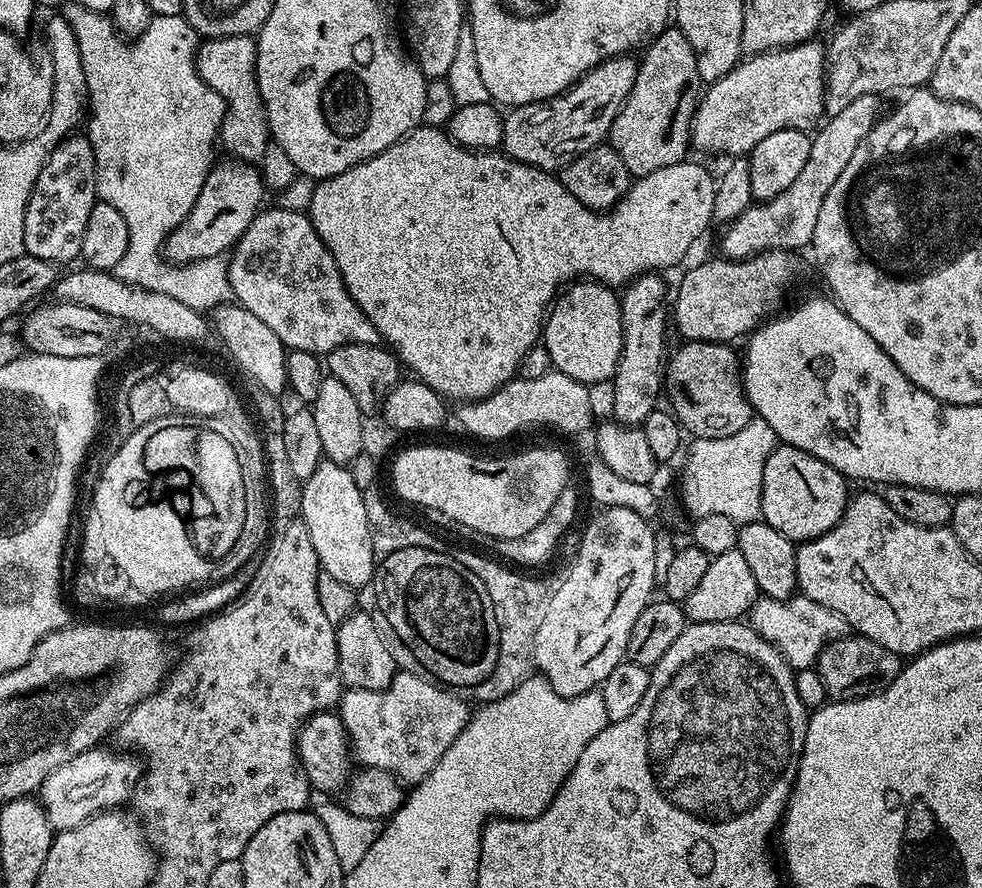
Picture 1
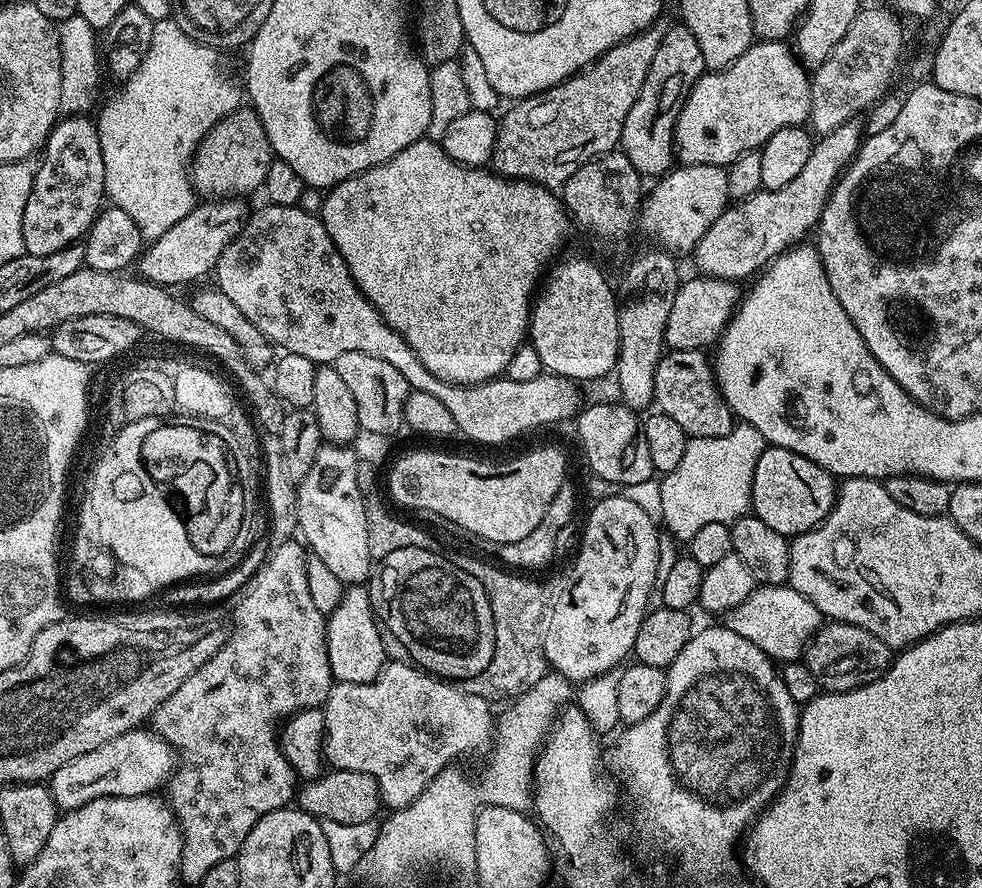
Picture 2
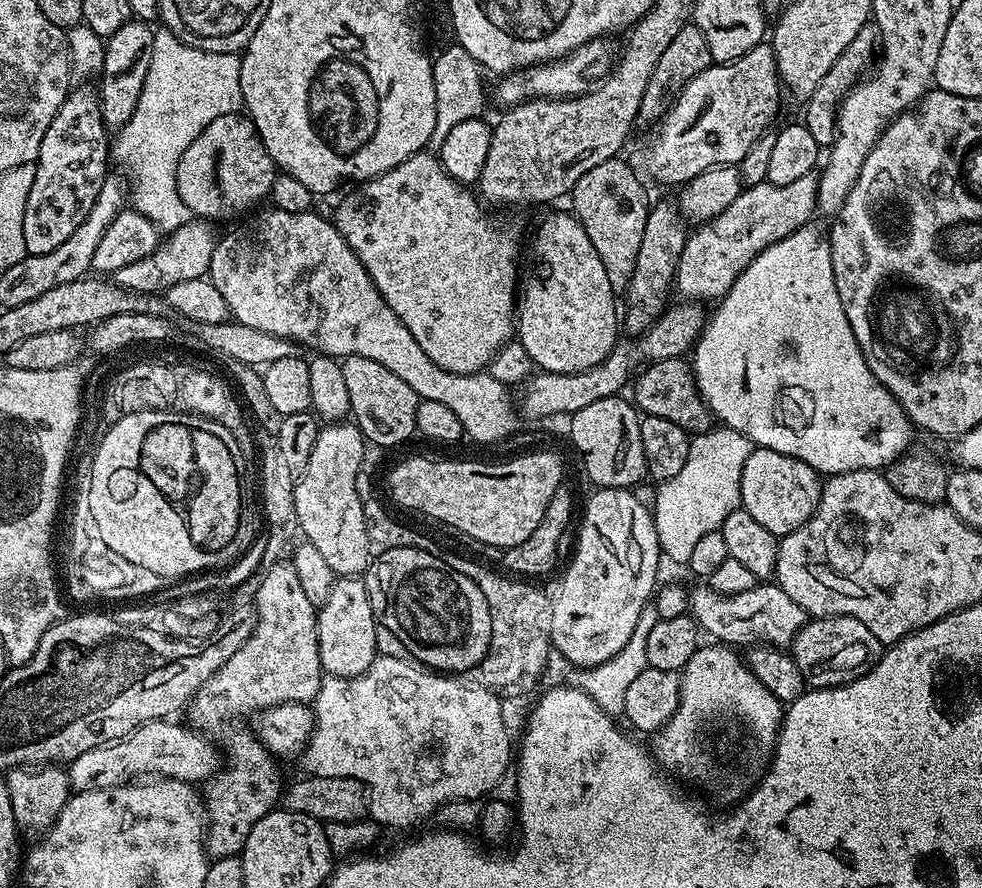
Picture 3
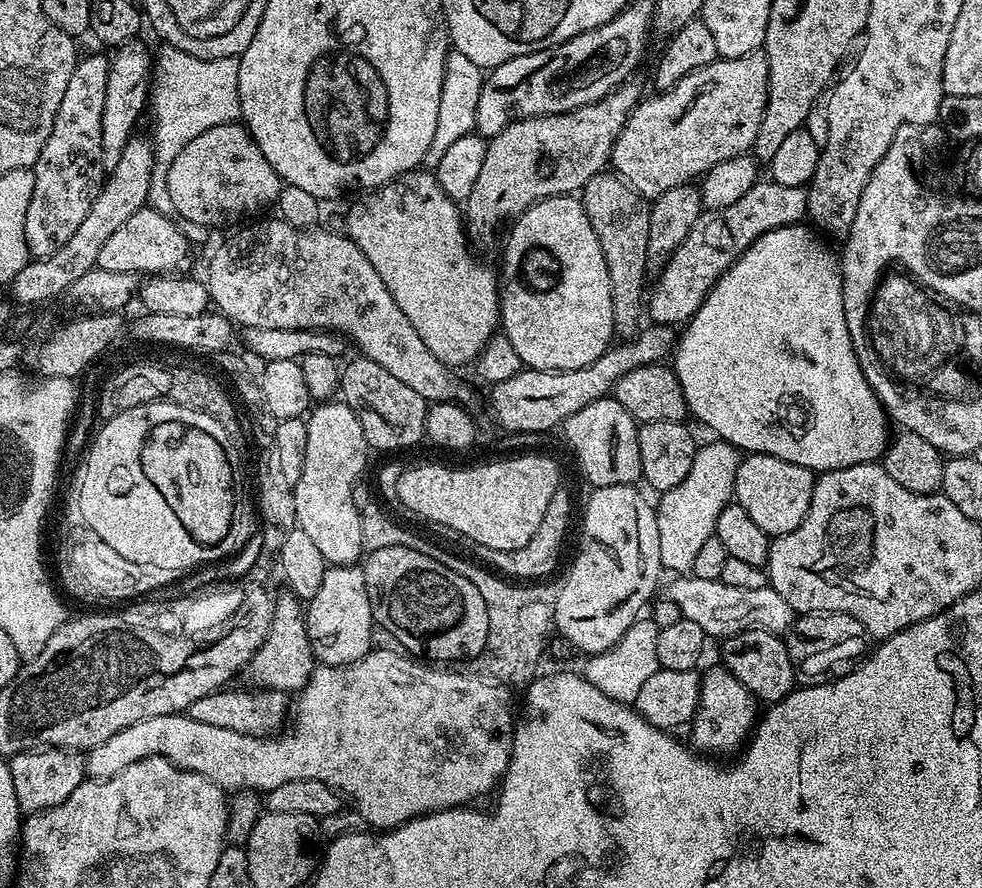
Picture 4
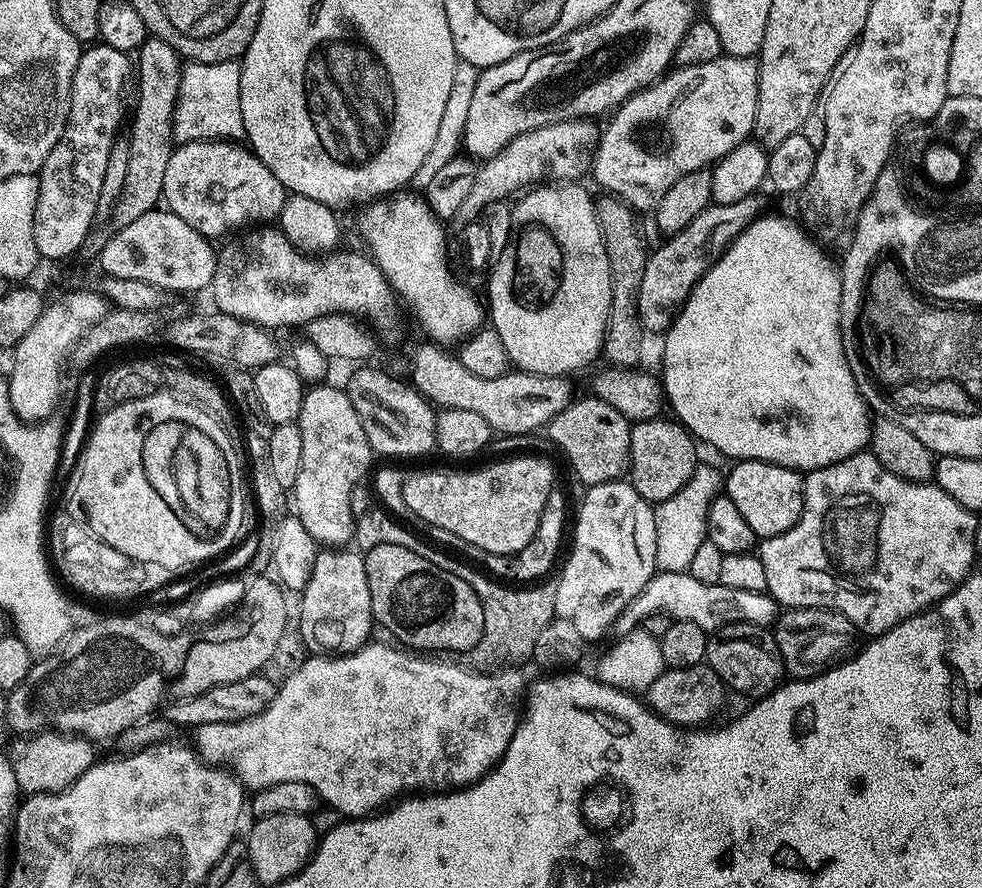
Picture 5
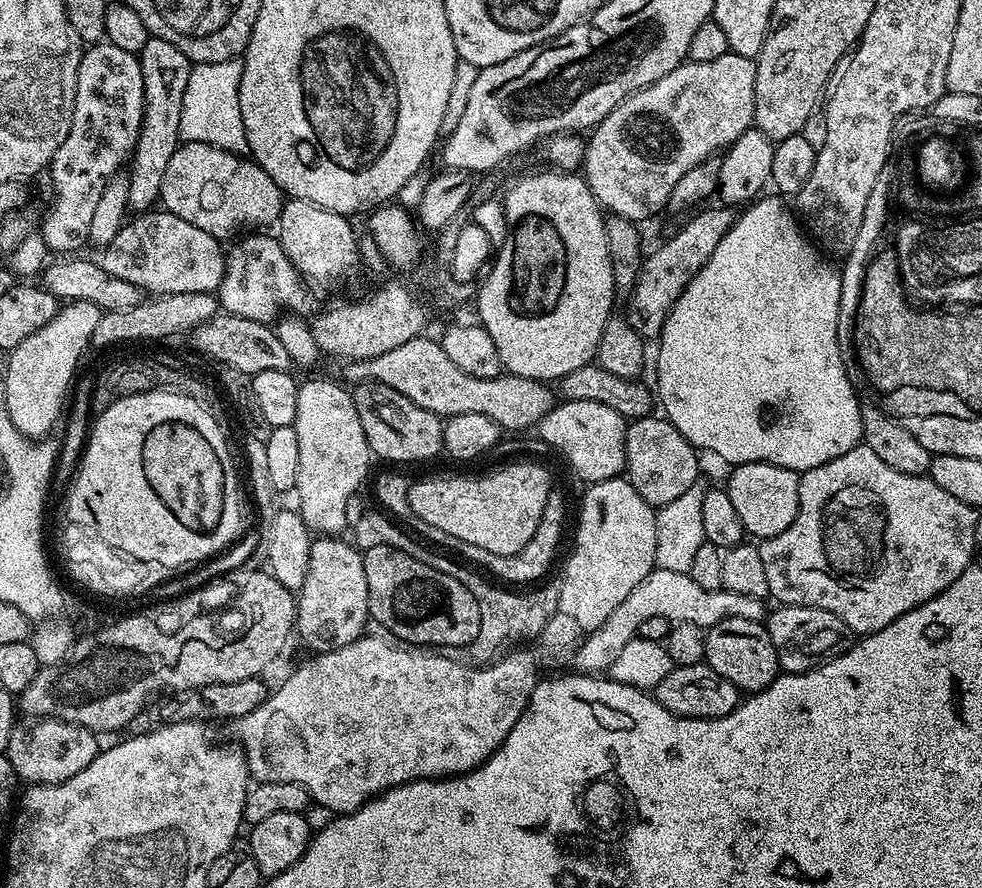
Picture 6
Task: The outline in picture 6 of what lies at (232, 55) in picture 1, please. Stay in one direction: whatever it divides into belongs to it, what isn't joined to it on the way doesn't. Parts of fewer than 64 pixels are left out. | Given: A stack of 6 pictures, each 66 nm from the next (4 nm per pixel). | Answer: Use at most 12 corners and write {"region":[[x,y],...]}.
{"region":[[184,142],[159,203],[225,238],[285,199],[255,160]]}

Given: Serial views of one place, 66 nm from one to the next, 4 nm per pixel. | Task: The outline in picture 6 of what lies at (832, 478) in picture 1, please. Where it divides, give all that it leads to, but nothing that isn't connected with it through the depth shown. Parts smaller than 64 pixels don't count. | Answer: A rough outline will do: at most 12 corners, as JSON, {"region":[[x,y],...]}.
{"region":[[738,464],[726,483],[749,537],[782,534],[801,473]]}

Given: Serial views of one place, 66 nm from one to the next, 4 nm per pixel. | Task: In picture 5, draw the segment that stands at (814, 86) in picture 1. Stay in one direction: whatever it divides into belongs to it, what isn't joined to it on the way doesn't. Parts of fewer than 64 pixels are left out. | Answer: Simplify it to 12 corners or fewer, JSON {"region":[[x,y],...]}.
{"region":[[753,57],[685,64],[603,125],[591,175],[633,210],[752,136]]}

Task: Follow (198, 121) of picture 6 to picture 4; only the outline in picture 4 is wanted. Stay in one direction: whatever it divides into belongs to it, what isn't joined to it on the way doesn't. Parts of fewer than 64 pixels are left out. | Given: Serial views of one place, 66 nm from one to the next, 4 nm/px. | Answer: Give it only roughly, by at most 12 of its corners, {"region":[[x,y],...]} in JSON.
{"region":[[161,47],[150,84],[148,204],[172,212],[168,167],[240,110],[230,58]]}

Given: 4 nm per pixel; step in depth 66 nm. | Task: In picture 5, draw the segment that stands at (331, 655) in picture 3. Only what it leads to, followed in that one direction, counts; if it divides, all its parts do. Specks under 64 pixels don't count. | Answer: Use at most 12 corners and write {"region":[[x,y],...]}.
{"region":[[320,550],[300,600],[309,653],[344,656],[374,629],[356,550]]}

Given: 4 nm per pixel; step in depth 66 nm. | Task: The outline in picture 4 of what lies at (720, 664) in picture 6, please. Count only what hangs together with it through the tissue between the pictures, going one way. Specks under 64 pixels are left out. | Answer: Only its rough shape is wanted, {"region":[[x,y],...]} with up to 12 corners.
{"region":[[766,630],[723,637],[720,656],[757,701],[797,687],[783,639]]}

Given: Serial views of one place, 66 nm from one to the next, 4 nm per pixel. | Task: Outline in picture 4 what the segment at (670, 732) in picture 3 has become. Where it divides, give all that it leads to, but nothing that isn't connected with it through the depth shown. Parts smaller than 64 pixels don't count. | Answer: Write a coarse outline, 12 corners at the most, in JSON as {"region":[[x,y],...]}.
{"region":[[723,666],[703,673],[697,753],[724,758],[758,723],[756,697]]}

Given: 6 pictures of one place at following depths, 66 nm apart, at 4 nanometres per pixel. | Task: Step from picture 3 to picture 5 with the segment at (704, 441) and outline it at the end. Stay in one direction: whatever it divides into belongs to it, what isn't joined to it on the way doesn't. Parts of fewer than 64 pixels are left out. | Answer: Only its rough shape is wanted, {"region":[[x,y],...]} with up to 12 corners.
{"region":[[697,463],[654,508],[656,566],[687,572],[722,472]]}

